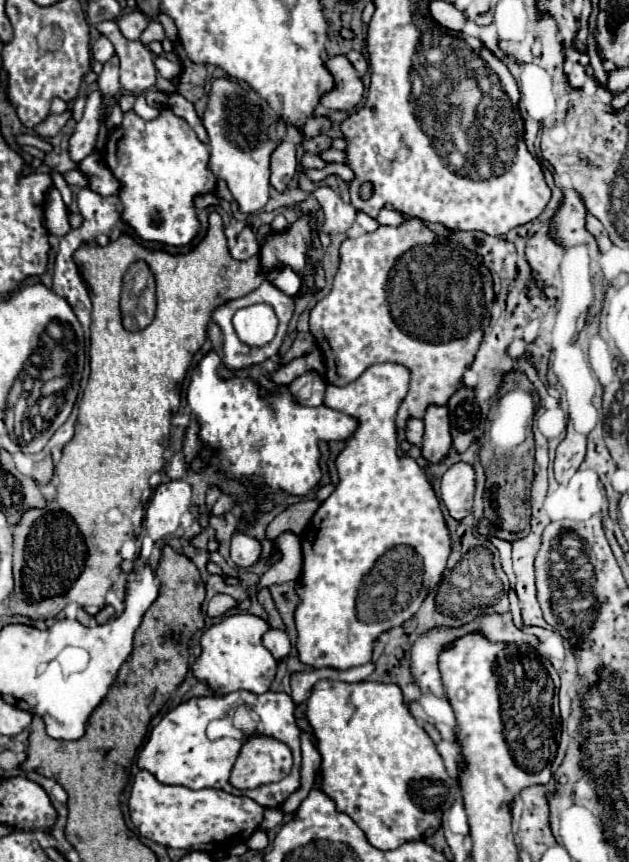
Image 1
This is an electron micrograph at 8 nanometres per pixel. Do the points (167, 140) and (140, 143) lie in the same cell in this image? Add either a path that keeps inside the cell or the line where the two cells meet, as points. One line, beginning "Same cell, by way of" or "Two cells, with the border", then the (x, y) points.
Same cell, by way of (156, 152), (142, 155)

